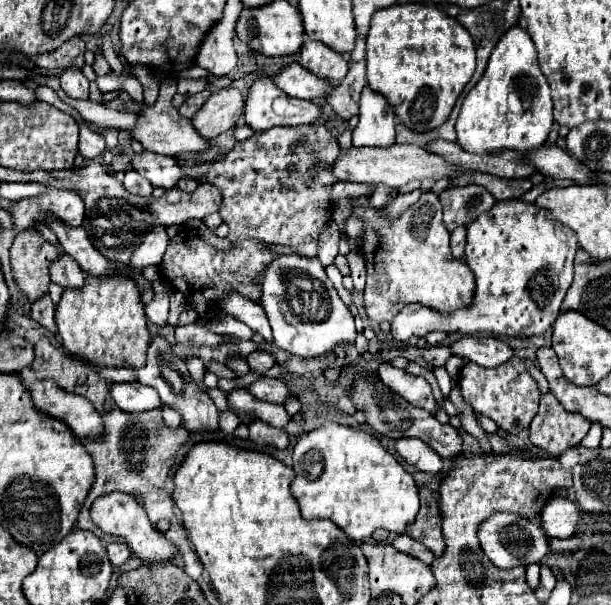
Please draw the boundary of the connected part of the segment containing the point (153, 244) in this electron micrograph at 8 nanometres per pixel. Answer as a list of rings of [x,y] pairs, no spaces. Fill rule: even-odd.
[[[154,228],[146,238],[144,242],[136,248],[136,252],[132,254],[130,258],[130,264],[136,268],[144,268],[144,266],[158,266],[164,252],[166,252],[166,246],[168,246],[168,234],[166,234],[166,228]]]

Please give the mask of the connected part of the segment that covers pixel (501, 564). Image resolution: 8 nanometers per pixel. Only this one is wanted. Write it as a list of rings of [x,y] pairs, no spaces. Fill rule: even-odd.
[[[496,514],[496,516],[482,520],[478,538],[480,538],[480,546],[484,548],[488,558],[498,568],[530,566],[532,562],[540,562],[548,550],[548,548],[544,548],[544,546],[548,546],[548,542],[544,542],[544,532],[540,530],[540,526],[518,514]],[[532,546],[536,546],[536,548],[532,550]]]

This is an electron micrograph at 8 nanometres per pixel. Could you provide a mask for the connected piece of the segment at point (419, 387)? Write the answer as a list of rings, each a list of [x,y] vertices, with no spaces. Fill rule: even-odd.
[[[388,362],[380,364],[378,376],[392,392],[396,392],[404,400],[408,400],[408,404],[422,408],[422,410],[430,412],[432,416],[436,414],[436,400],[432,396],[432,388],[424,376],[410,376],[408,372],[398,370]]]

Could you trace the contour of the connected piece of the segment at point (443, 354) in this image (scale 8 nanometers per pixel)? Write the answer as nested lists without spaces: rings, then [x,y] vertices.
[[[432,346],[432,348],[422,350],[422,358],[424,358],[432,368],[444,366],[450,356],[452,356],[452,354],[448,352],[448,346]]]

